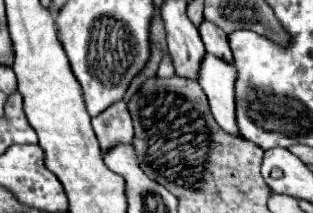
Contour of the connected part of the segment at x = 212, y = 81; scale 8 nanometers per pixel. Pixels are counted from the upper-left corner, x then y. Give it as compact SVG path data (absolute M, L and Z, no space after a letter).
M212 54L200 66L200 86L208 96L218 126L228 134L240 134L236 126L236 68Z

